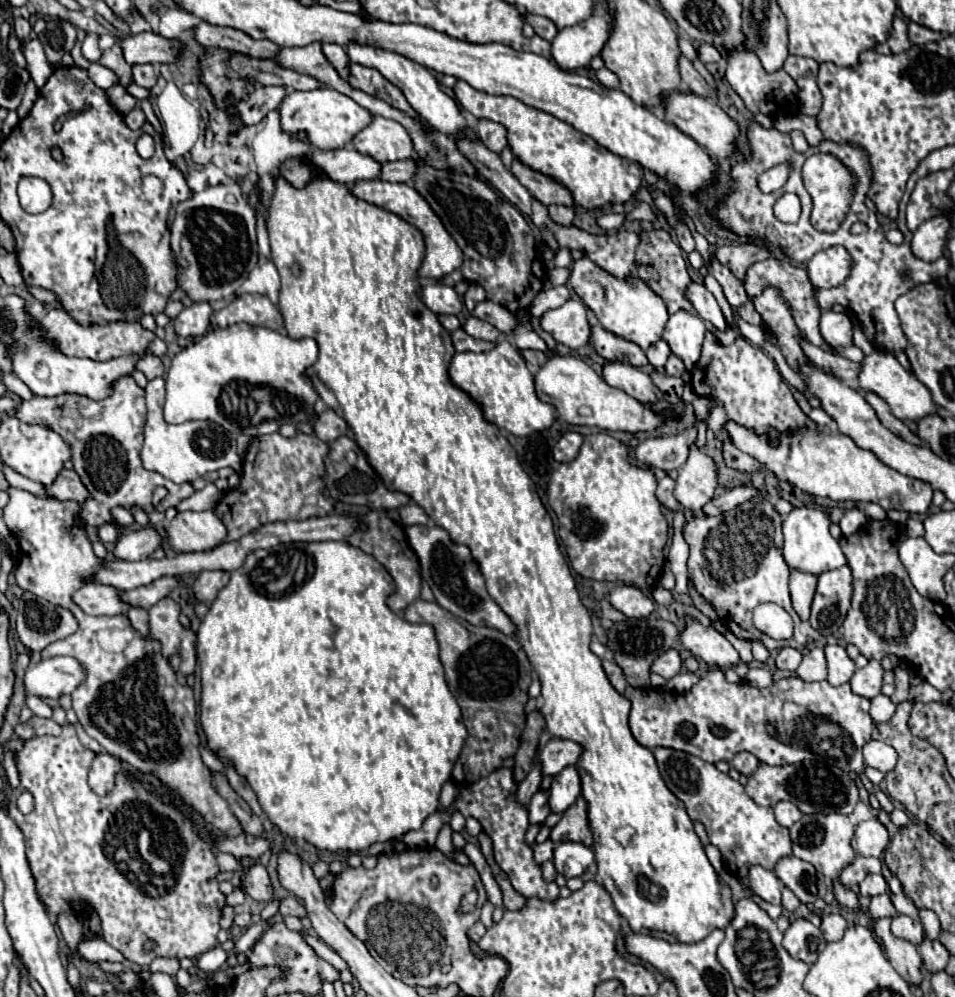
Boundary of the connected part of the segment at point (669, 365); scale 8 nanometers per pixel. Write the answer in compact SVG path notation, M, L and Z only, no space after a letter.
M670 355L668 357L668 361L666 361L666 373L668 375L672 375L672 377L682 377L682 373L686 371L686 367L684 367L684 361L680 359L680 357L676 357L676 355Z

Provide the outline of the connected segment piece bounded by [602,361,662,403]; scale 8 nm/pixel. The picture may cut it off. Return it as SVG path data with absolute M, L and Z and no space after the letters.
M606 361L602 365L602 379L610 387L616 387L616 389L632 395L634 399L638 399L642 403L654 403L662 397L660 391L656 389L656 385L650 381L650 377L630 363Z

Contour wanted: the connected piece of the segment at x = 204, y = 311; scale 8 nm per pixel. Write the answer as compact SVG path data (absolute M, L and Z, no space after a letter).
M194 303L192 307L186 307L176 319L176 333L180 337L202 337L210 329L210 317L212 307L208 303Z

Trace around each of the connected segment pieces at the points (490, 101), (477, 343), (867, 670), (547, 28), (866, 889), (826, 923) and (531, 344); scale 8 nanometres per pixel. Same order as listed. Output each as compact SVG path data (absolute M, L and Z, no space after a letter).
M458 81L454 87L458 103L476 115L478 119L494 119L508 129L508 145L512 153L528 167L554 177L568 189L572 189L578 207L596 209L608 203L628 203L640 189L642 167L634 161L618 157L608 149L600 147L592 137L576 131L572 125L556 119L550 113L528 107L516 97L508 95L486 95L474 91L468 83Z
M458 329L452 333L452 341L456 351L490 351L494 349L494 343L490 341L482 341L482 339L474 339L470 335L466 335L464 329Z
M868 661L868 665L864 669L856 669L852 679L850 679L850 685L852 685L852 691L856 695L862 695L862 697L876 697L880 693L880 687L884 685L882 681L882 675L884 675L884 669L880 665L880 661Z
M524 13L522 15L524 17L524 21L528 21L532 27L534 27L534 31L540 35L540 37L544 37L544 39L548 39L548 41L552 41L554 37L556 37L556 33L558 33L558 27L548 19L548 17L540 17L540 15L528 15L528 13Z
M868 875L862 883L860 883L860 895L880 895L880 893L886 893L888 891L888 883L884 879L884 875Z
M840 913L822 915L820 929L822 929L826 941L838 941L838 939L842 939L842 935L846 931L846 919Z
M522 311L520 315L522 315L522 319L520 319L520 323L518 323L518 331L514 331L514 335L512 335L514 345L516 345L518 349L538 349L538 351L546 351L546 349L548 349L546 341L544 341L538 333L530 331L530 327L526 327L526 317L528 317L528 313Z

